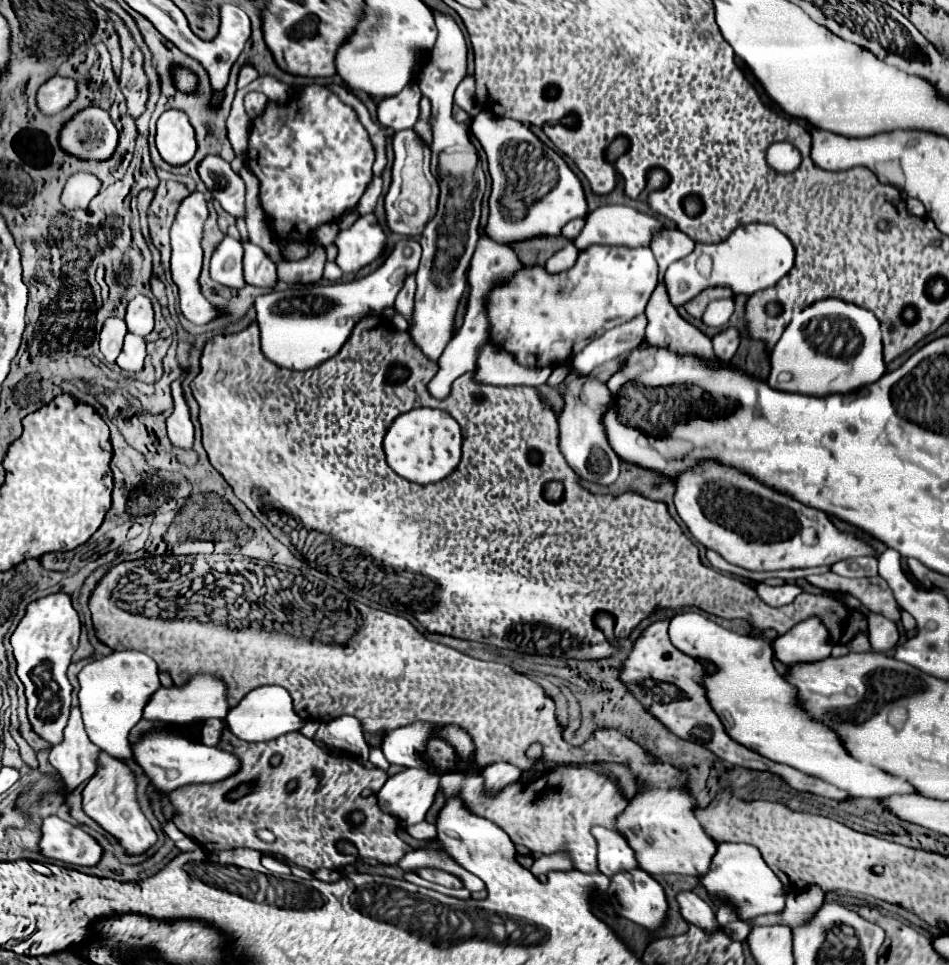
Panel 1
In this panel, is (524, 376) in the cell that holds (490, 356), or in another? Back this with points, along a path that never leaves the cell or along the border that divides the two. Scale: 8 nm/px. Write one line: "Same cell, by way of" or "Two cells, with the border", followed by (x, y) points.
Same cell, by way of (503, 375)

